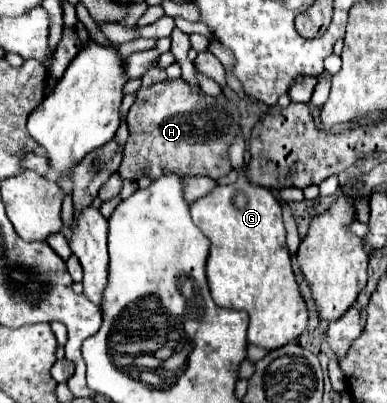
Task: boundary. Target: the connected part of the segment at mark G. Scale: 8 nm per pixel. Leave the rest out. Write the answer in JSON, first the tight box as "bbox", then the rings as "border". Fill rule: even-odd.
{"bbox":[190,178,308,350],"border":[[[240,178],[196,200],[190,214],[210,240],[206,278],[214,302],[248,312],[248,342],[254,346],[276,350],[296,340],[308,324],[308,312],[290,266],[282,206],[272,192]]]}

